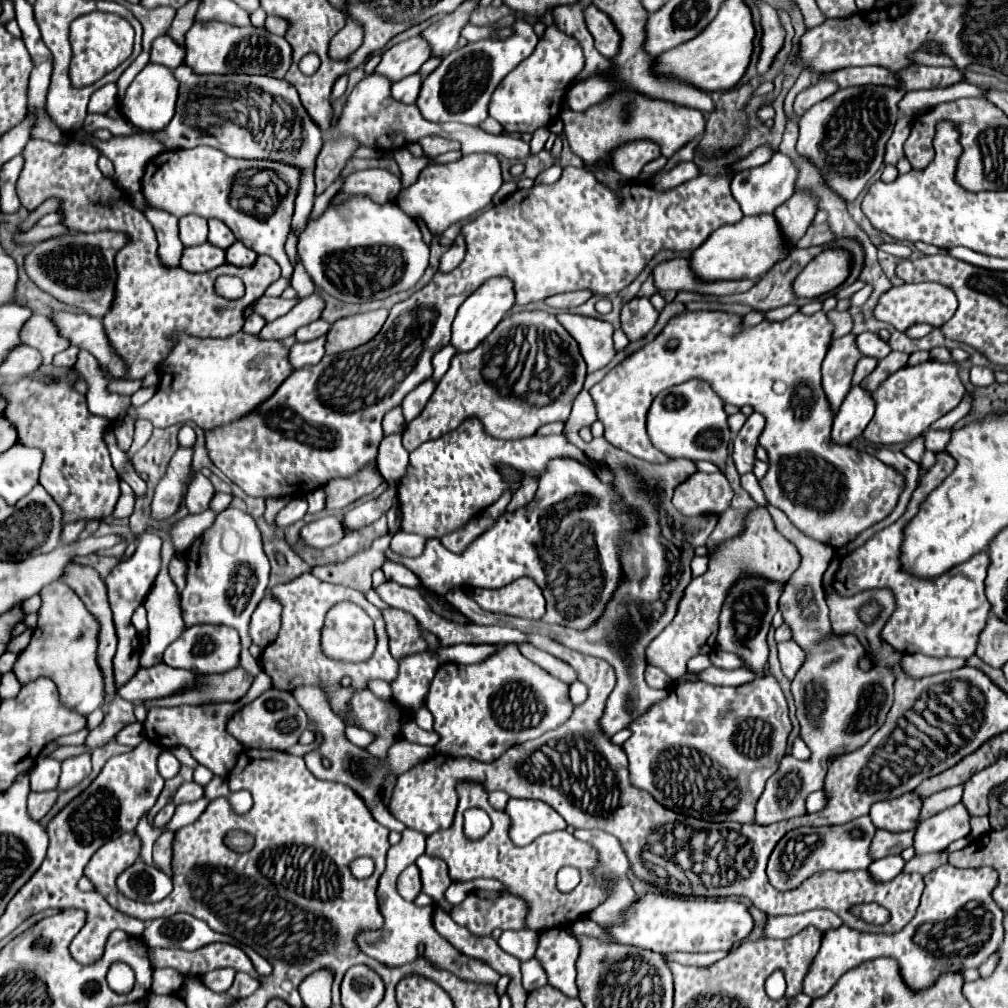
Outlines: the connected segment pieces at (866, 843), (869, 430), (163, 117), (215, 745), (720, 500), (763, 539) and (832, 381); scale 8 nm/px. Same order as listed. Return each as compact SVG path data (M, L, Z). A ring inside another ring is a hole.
M870 816L856 818L842 826L828 828L796 828L788 832L774 848L768 860L768 880L776 890L792 890L798 888L806 878L800 880L800 872L822 872L822 870L864 870L872 864L870 842L876 834L876 826ZM812 854L812 856L810 856ZM776 876L788 876L788 882L782 882Z
M930 360L928 364L918 364L916 368L902 368L892 374L872 398L876 402L876 414L864 430L864 438L874 444L896 444L912 442L922 432L926 432L940 416L954 410L964 398L966 390L958 378L956 364L940 364Z
M148 64L126 88L124 100L120 102L118 110L126 118L126 122L130 122L140 130L156 130L154 126L158 126L158 130L164 130L174 116L176 96L178 96L178 84L172 70L164 68L162 64Z
M260 670L248 692L236 702L150 708L146 722L144 722L144 736L148 740L156 740L156 744L160 744L162 748L166 748L166 746L186 746L190 750L190 754L194 756L194 760L198 760L198 764L210 768L216 776L228 776L226 772L230 772L236 766L238 754L242 752L242 744L226 730L226 724L240 708L244 708L248 702L266 692L268 688L272 688L270 676L266 676L264 670Z
M696 472L674 492L674 506L684 516L696 516L704 512L722 512L730 508L732 488L722 472L702 474Z
M760 506L754 508L746 516L746 528L742 536L720 544L718 550L710 556L708 572L690 580L678 604L674 620L646 648L647 663L662 669L672 680L680 678L684 672L688 672L686 664L690 658L708 654L716 648L718 614L724 596L728 594L728 586L732 586L744 574L760 574L768 580L788 582L790 576L798 570L798 564L798 550L790 546L790 542L776 530L770 512Z
M849 333L835 339L822 364L822 386L834 412L838 412L844 396L852 386L852 374L862 354L856 346L856 335Z

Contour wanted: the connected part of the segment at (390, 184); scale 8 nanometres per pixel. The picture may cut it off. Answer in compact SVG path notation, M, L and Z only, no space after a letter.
M362 170L354 172L346 178L344 188L336 194L334 200L344 200L352 194L366 194L372 196L376 202L386 202L386 200L396 200L400 194L400 178L388 170Z

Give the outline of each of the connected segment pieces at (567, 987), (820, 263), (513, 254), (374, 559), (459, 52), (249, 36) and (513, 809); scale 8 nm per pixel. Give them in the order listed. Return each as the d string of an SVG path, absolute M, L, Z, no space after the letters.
M552 928L552 932L550 930L542 932L534 956L544 968L548 984L570 998L578 996L578 988L574 984L576 978L574 964L578 952L580 944L576 938L568 936L562 928Z
M830 248L830 252L824 250L810 262L814 268L804 268L796 278L794 292L804 298L818 298L822 294L828 294L848 278L850 264L850 252L842 248Z
M564 168L558 182L550 186L532 186L530 190L516 190L500 204L486 208L472 220L464 222L462 232L468 252L462 264L448 274L436 272L420 292L394 304L378 336L360 348L336 356L326 354L316 366L294 370L292 376L286 378L280 388L250 414L226 426L204 430L206 450L212 464L254 498L306 496L334 478L354 476L376 458L378 444L384 438L384 414L432 376L430 360L440 348L450 344L452 320L460 304L488 278L508 276L514 282L516 304L520 306L560 292L584 288L606 296L626 288L658 250L696 250L712 230L724 224L736 224L742 218L736 200L732 200L730 180L726 176L698 176L668 192L658 192L650 184L632 180L624 184L620 192L622 202L618 204L618 196L608 186L596 182L592 172L586 168Z
M387 533L372 542L370 548L364 548L352 554L344 562L330 562L326 566L312 568L312 574L320 580L336 582L350 586L358 592L372 588L372 572L384 564L384 548L388 548L393 534Z
M518 18L516 36L510 36L508 40L480 40L468 42L464 48L454 48L448 56L444 56L442 64L422 82L420 96L416 100L418 108L422 104L422 116L428 122L436 124L460 122L478 126L488 118L488 104L500 80L522 60L526 60L534 52L536 44L538 36L534 34L532 26L524 18Z
M194 22L186 34L186 64L200 74L264 74L284 78L292 64L290 44L266 28L232 26L228 22Z
M510 798L506 812L512 818L510 838L516 846L526 846L542 834L566 828L564 818L554 808L540 800Z

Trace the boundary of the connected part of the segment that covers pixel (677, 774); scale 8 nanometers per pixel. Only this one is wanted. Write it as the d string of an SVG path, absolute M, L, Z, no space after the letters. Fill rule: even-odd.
M758 676L756 680L748 682L748 684L742 684L742 686L714 686L714 684L706 684L706 682L700 682L700 684L672 684L670 688L670 694L666 700L662 700L660 704L654 704L644 716L636 718L628 728L632 730L632 736L622 744L626 756L628 756L628 762L630 762L630 780L636 788L642 788L646 792L650 792L662 806L666 806L668 810L674 810L676 814L684 814L684 816L692 816L692 818L700 818L700 820L706 820L706 822L726 822L726 820L732 820L732 822L740 822L740 824L750 824L754 822L754 812L756 812L756 802L758 798L762 796L764 792L764 786L766 786L766 776L770 778L784 754L786 754L786 748L788 748L788 736L792 732L792 722L788 718L788 702L786 702L786 696L784 692L780 690L780 684L774 676Z

